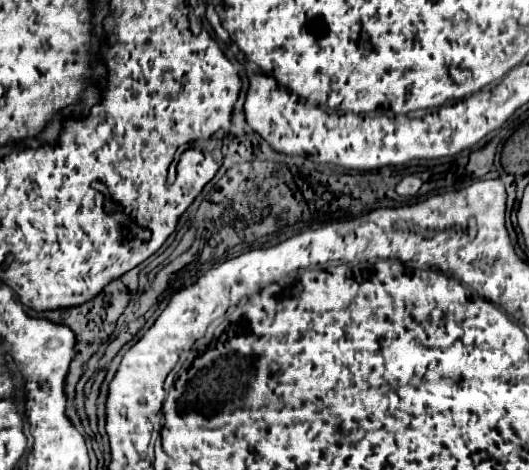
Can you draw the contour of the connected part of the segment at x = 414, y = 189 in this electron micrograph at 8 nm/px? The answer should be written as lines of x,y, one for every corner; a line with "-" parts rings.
407,175
401,179
401,183
397,183
397,193
399,195
417,195
421,189
423,181
415,175

